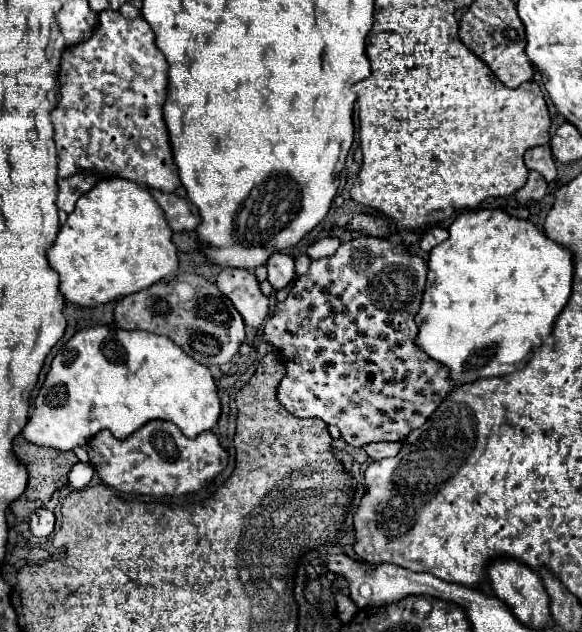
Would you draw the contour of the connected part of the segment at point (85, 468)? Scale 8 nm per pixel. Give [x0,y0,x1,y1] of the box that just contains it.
[69,463,95,489]

